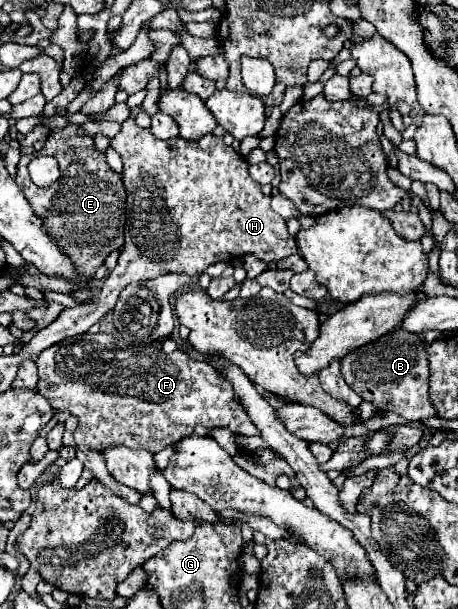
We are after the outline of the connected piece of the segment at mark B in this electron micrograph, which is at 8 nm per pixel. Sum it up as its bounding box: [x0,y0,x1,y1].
[341,330,437,420]

